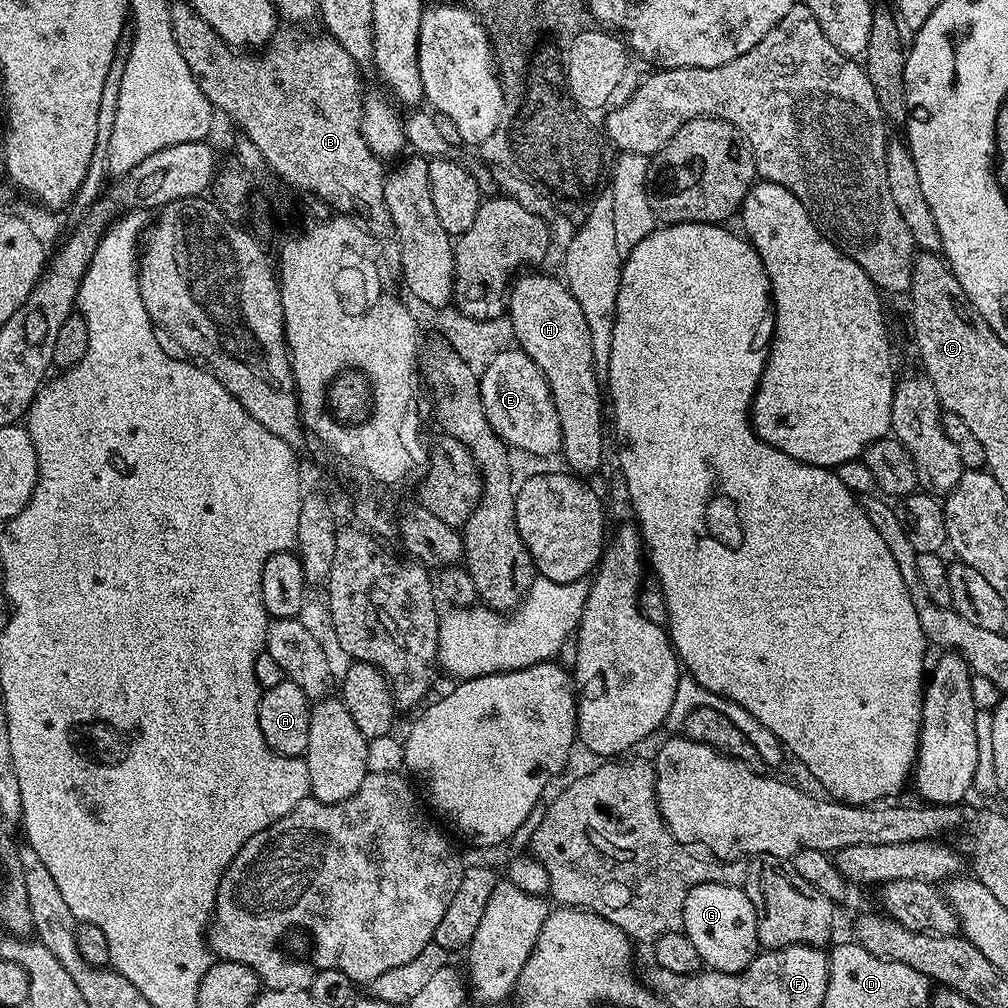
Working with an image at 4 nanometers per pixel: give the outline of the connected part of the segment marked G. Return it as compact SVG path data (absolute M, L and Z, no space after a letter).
M699 884L686 894L684 935L694 942L700 963L713 972L741 972L758 954L758 918L754 902L743 888L729 884Z

